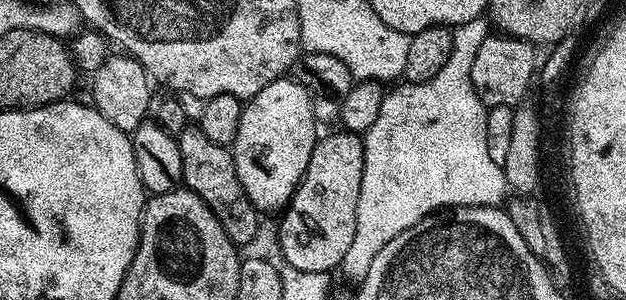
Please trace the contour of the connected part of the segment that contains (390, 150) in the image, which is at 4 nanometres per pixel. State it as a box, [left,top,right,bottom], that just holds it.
[340,17,507,284]

